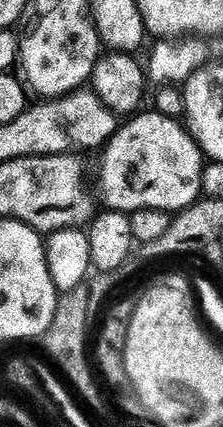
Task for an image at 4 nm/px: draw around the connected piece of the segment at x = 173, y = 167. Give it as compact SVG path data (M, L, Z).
M148 110L145 112L137 113L134 117L131 117L126 123L123 123L116 135L106 145L104 156L104 182L102 184L102 192L104 194L105 204L111 211L124 212L131 214L141 209L158 209L160 211L167 212L169 214L179 214L185 211L186 208L192 207L197 203L200 197L203 195L202 179L204 173L204 153L201 148L198 147L194 137L190 135L189 131L178 120L166 117L162 120L162 115L156 111Z

